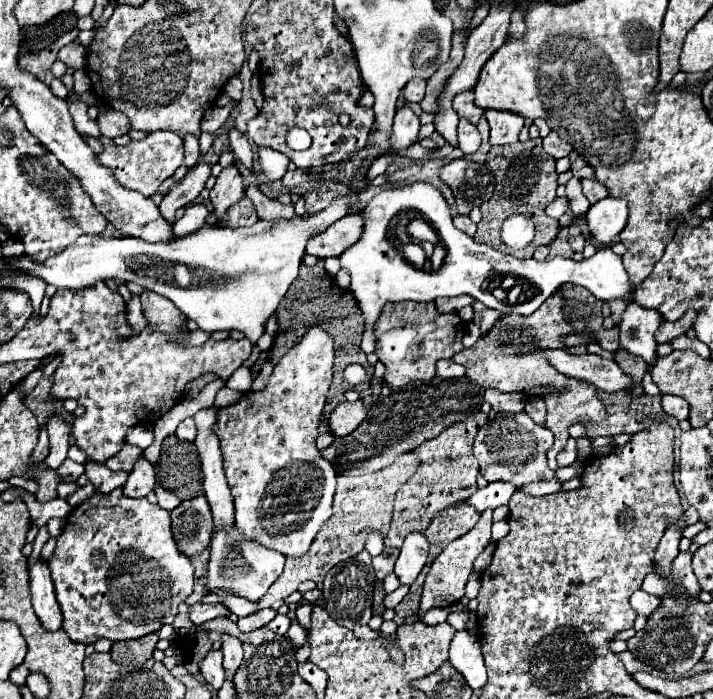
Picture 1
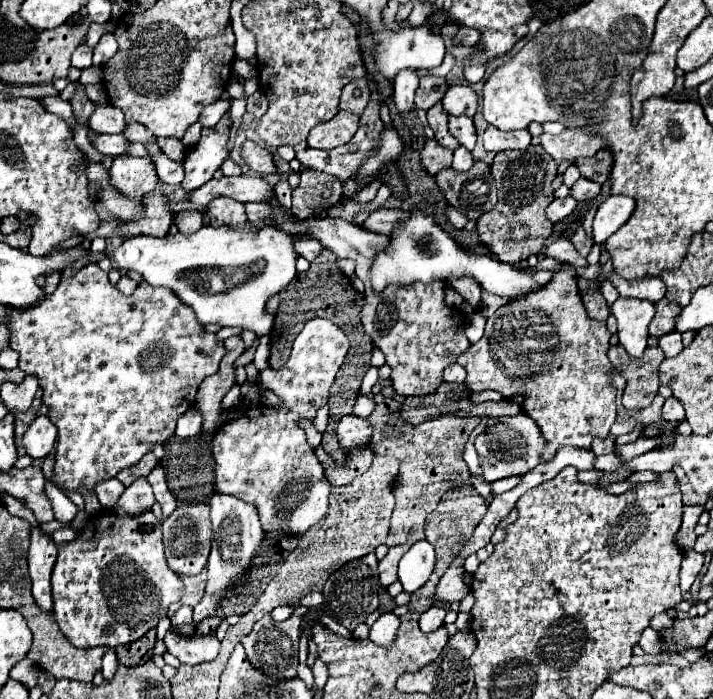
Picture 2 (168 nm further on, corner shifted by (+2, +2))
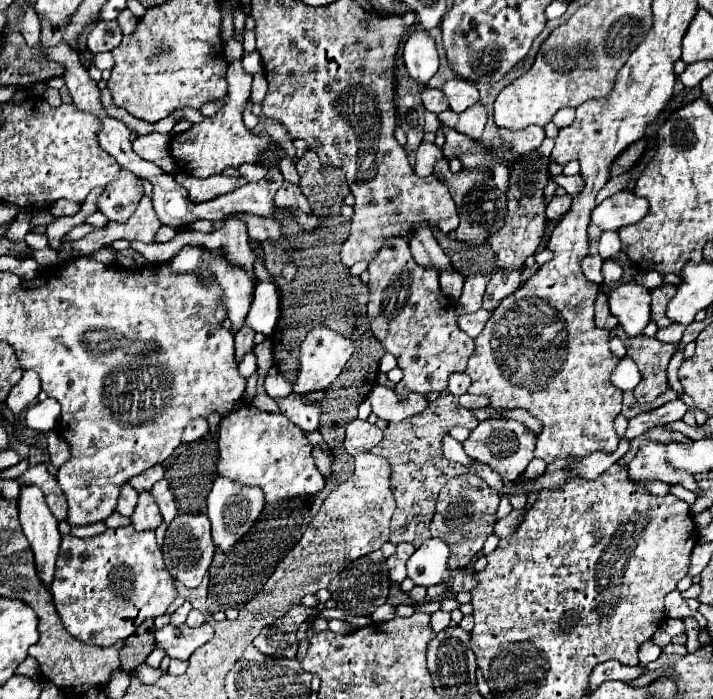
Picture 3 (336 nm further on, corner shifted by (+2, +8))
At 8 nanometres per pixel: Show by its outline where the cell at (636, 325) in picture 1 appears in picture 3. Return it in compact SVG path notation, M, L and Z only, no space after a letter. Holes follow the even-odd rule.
M635 282L619 284L609 294L609 308L629 338L639 336L651 320L651 292Z

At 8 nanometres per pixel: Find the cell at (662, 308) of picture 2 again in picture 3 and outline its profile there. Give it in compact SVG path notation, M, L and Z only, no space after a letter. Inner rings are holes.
M661 284L661 286L657 286L657 288L651 290L651 296L653 296L653 302L651 302L651 320L659 328L671 324L671 320L665 314L665 310L667 310L669 300L675 296L675 292L677 292L677 286L671 286L671 284Z

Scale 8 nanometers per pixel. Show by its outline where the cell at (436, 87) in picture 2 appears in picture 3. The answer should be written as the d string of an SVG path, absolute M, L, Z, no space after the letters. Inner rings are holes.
M425 88L421 98L423 98L423 106L433 114L441 114L443 110L449 108L449 102L447 102L445 94L437 88Z

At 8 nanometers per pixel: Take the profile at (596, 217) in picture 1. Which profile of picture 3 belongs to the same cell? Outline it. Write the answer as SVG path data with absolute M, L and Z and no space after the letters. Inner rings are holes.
M623 190L607 200L603 200L591 218L601 230L619 230L623 226L639 222L649 210L649 202L629 190Z

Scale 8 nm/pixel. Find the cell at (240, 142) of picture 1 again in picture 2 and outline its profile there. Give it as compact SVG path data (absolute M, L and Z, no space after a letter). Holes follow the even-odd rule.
M245 140L243 146L241 146L241 156L243 156L243 162L253 172L259 172L259 174L275 174L273 156L271 156L271 152L265 146L261 146L257 142L251 142L251 140Z

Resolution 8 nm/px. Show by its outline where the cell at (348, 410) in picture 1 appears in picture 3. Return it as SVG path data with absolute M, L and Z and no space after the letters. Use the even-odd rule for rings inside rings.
M353 420L351 424L347 424L347 434L345 434L345 450L351 456L357 456L361 452L369 452L373 446L377 446L383 438L383 432L371 424L371 422L363 422L363 420Z

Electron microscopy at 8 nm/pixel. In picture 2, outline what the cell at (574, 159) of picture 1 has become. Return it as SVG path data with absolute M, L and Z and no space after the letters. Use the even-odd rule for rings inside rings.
M599 150L595 156L591 158L579 158L575 160L575 166L579 168L581 176L603 184L609 178L609 170L611 170L611 152L609 150Z

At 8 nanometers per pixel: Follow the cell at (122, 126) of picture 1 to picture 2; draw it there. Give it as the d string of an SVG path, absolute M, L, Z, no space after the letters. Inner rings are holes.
M125 124L125 130L121 132L121 136L125 136L129 142L153 142L153 134L143 128L141 124Z

